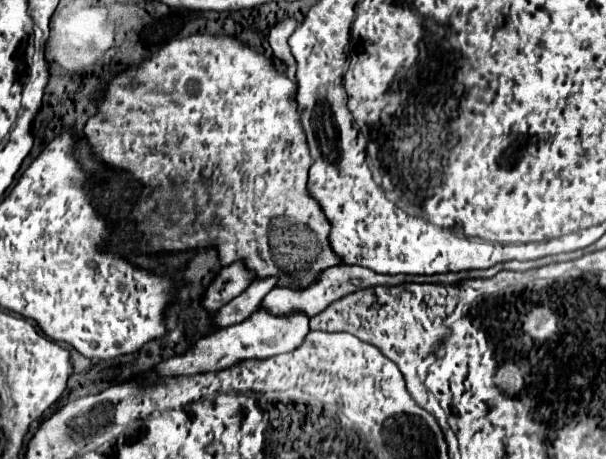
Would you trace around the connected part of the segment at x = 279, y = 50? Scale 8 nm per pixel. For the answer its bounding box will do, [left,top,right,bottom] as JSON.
[268,19,296,81]

